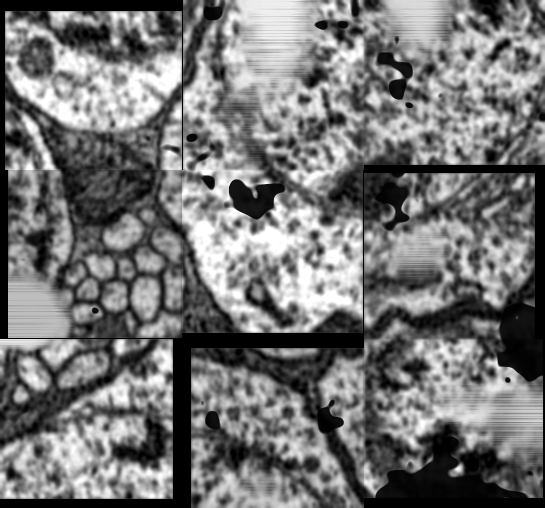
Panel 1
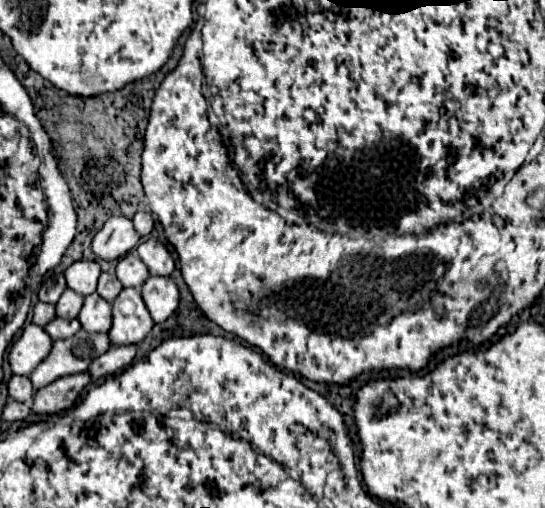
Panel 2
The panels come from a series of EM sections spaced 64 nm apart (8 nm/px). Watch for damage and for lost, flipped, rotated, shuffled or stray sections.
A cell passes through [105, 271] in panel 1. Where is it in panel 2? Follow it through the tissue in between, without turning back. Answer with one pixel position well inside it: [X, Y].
[82, 277]

